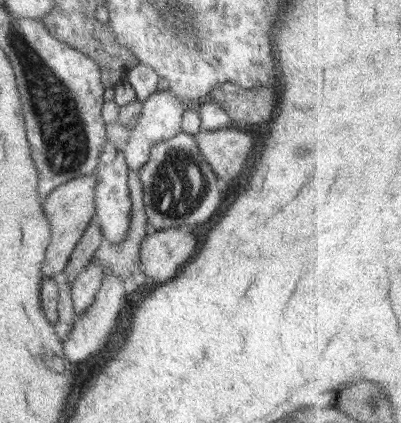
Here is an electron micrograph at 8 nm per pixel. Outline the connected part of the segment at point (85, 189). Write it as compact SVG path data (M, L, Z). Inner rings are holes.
M95 174L80 176L59 185L42 200L44 215L51 225L51 242L47 247L45 260L41 265L43 277L52 278L63 274L74 247L78 245L78 241L83 236L85 229L90 226L90 221L96 218L96 184L97 177Z

